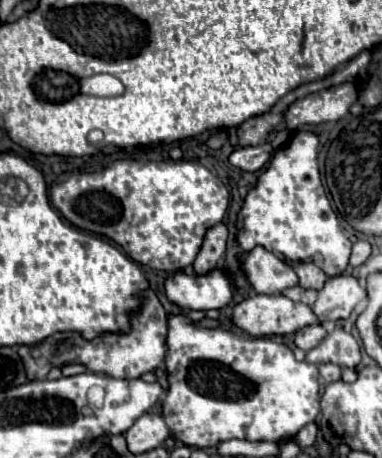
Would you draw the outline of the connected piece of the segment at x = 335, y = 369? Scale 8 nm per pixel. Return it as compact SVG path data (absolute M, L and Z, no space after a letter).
M326 363L326 365L320 365L320 375L326 383L334 383L334 381L340 381L340 373L342 369L338 365L332 365L332 363Z

